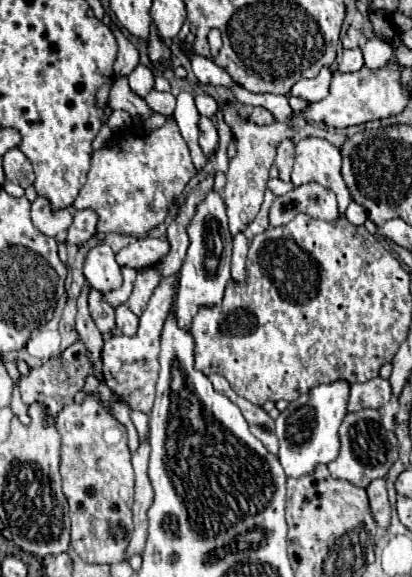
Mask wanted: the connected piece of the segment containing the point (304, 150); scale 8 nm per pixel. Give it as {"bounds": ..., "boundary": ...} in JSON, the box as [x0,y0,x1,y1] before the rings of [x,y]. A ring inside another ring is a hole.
{"bounds":[292,138,352,214],"boundary":[[[304,138],[296,144],[296,164],[292,170],[292,184],[300,186],[306,182],[322,182],[330,186],[338,196],[340,214],[346,212],[346,206],[352,202],[352,196],[340,174],[340,148],[332,146],[324,138]]]}

